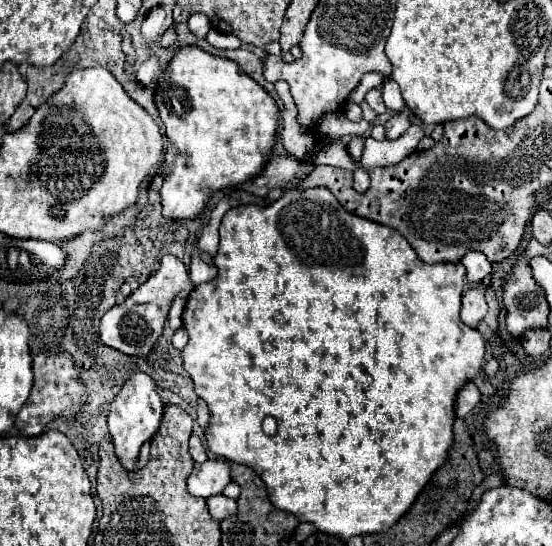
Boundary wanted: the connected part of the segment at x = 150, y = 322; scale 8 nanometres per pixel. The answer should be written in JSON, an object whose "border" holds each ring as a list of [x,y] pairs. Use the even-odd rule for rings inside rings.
{"border":[[[166,253],[160,259],[160,269],[148,277],[148,281],[144,281],[130,297],[126,297],[124,303],[116,305],[114,309],[110,309],[104,319],[100,321],[100,339],[104,345],[118,349],[126,355],[136,355],[136,357],[146,357],[152,353],[158,337],[162,335],[162,329],[166,325],[168,319],[168,311],[174,303],[174,299],[188,299],[190,291],[194,289],[190,275],[184,267],[184,263]]]}

